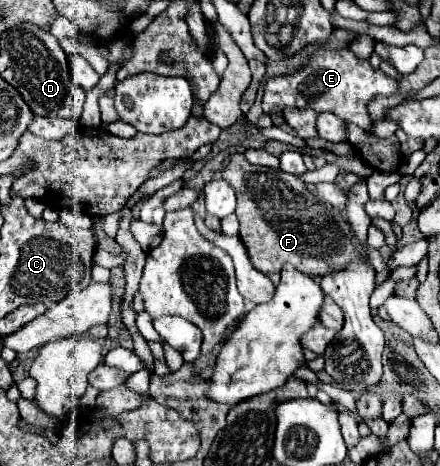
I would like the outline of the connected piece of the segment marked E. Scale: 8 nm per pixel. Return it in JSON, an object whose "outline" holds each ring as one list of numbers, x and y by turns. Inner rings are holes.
{"outline":[[318,49,312,61,294,75,272,77,264,87,262,111,272,117,274,113,284,115,284,109,314,109,316,113,328,111,346,123,356,123,364,131,370,131,370,117,366,103,372,95,392,95,398,91,398,81,384,75,380,69,372,69,368,61,358,61,352,51,322,51]]}

